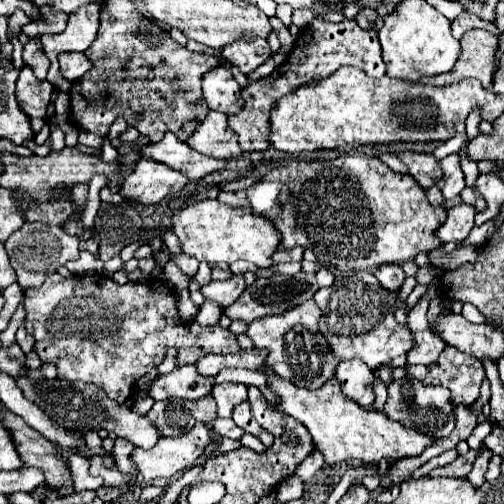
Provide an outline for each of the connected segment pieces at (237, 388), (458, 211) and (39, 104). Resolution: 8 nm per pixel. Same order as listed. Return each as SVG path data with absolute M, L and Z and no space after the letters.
M222 382L216 384L212 390L212 396L218 404L218 416L220 418L232 418L234 406L246 400L246 386L244 384L232 384L232 382Z
M458 204L454 208L448 210L448 220L440 226L438 230L438 238L442 242L462 242L468 238L470 230L474 228L474 216L478 210L474 210L474 206L468 204Z
M24 66L22 74L18 78L18 102L22 102L22 110L30 116L30 118L48 118L48 102L50 102L50 94L52 94L52 86L48 86L46 82L40 82L32 68Z

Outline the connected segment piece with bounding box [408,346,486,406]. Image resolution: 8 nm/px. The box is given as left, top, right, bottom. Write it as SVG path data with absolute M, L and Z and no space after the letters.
M446 346L440 358L430 366L408 366L408 374L424 386L446 386L452 392L454 406L474 404L480 396L484 366L454 346Z

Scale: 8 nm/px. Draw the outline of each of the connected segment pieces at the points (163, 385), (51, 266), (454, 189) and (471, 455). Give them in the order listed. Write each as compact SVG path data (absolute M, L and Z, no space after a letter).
M194 364L176 368L166 376L158 376L148 390L148 396L154 400L182 398L182 400L198 400L208 396L214 386L214 378L202 376Z
M26 222L4 244L6 244L6 252L10 256L12 268L18 274L18 284L22 286L22 290L28 290L28 288L40 286L44 282L44 278L50 274L50 270L56 270L56 266L62 266L70 260L78 260L78 256L80 256L78 242L80 242L78 236L66 234L60 226L46 226L42 222Z
M450 154L450 156L442 158L440 162L442 162L444 178L442 178L442 182L438 182L438 188L440 188L440 192L444 194L446 200L456 198L462 192L462 188L466 186L464 174L462 174L462 168L460 168L460 158L458 158L458 154Z
M466 452L460 454L452 464L444 466L444 468L434 468L428 478L436 478L436 476L450 476L450 478L466 478L470 474L470 466L474 462L478 452Z

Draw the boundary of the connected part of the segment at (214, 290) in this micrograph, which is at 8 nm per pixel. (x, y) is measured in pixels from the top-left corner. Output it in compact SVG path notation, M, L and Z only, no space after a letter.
M238 274L238 276L232 276L228 280L222 280L222 282L210 282L208 286L202 286L200 290L202 290L204 298L214 300L222 308L226 308L238 300L238 296L244 292L244 288L246 288L244 276Z

